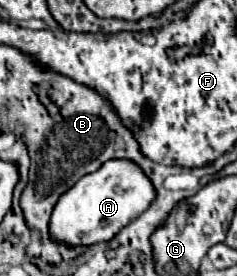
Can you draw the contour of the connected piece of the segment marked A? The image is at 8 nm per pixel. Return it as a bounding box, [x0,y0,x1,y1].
[51,159,157,245]

